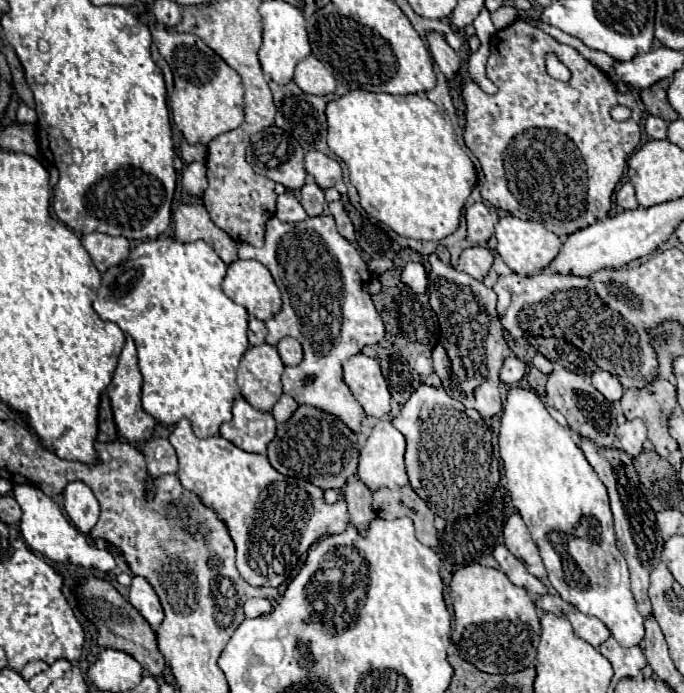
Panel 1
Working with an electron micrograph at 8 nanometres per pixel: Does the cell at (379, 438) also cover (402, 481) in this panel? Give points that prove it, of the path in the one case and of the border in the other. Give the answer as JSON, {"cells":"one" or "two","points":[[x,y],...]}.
{"cells":"one","points":[[387,459]]}

